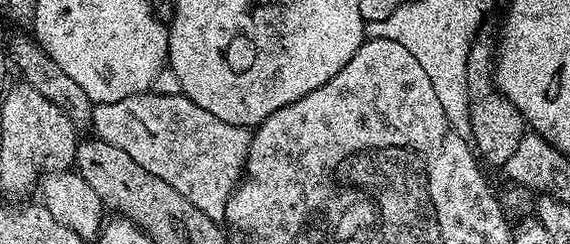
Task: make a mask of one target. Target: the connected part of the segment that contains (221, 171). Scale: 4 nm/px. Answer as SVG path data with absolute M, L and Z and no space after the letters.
M138 92L136 96L114 104L94 104L91 128L97 131L94 132L96 139L119 146L119 150L129 154L143 170L167 182L168 186L183 194L187 201L216 222L224 217L231 194L241 183L249 163L250 129L223 122L215 118L215 114L207 114L203 106L195 106L195 102L188 100L184 94L162 96Z

